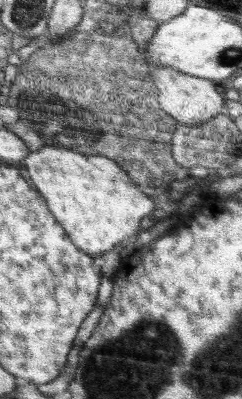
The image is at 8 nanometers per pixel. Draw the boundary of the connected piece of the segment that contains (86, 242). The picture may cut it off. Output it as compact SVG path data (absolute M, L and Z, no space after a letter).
M42 146L22 160L25 177L48 201L54 216L66 224L70 240L90 256L114 250L140 230L144 216L152 214L154 200L130 180L125 171L110 157L83 155L71 148Z

